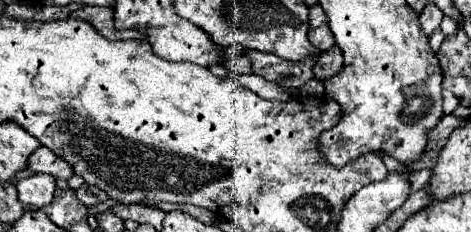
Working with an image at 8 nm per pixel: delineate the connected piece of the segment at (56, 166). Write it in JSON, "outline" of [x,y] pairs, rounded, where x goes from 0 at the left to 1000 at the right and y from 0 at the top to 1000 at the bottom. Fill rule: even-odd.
{"outline":[[[85,629],[68,659],[57,728],[72,746],[106,750],[115,767],[136,767],[136,776],[157,759],[153,716],[140,690],[123,681],[110,647],[102,647],[93,629]]]}

